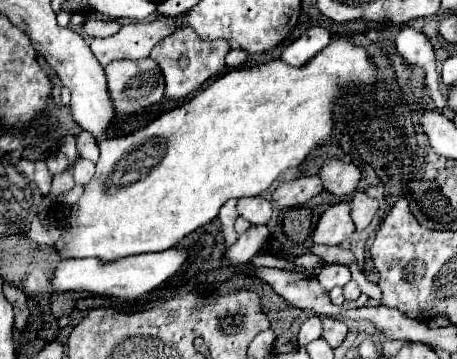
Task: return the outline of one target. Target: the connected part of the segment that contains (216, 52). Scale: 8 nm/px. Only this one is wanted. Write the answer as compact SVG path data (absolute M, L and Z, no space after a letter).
M178 29L170 37L164 37L154 49L152 57L158 61L162 67L164 79L166 79L166 97L168 99L184 99L196 89L200 89L208 79L214 79L224 71L224 57L230 51L228 41L204 41L200 39L194 29Z

